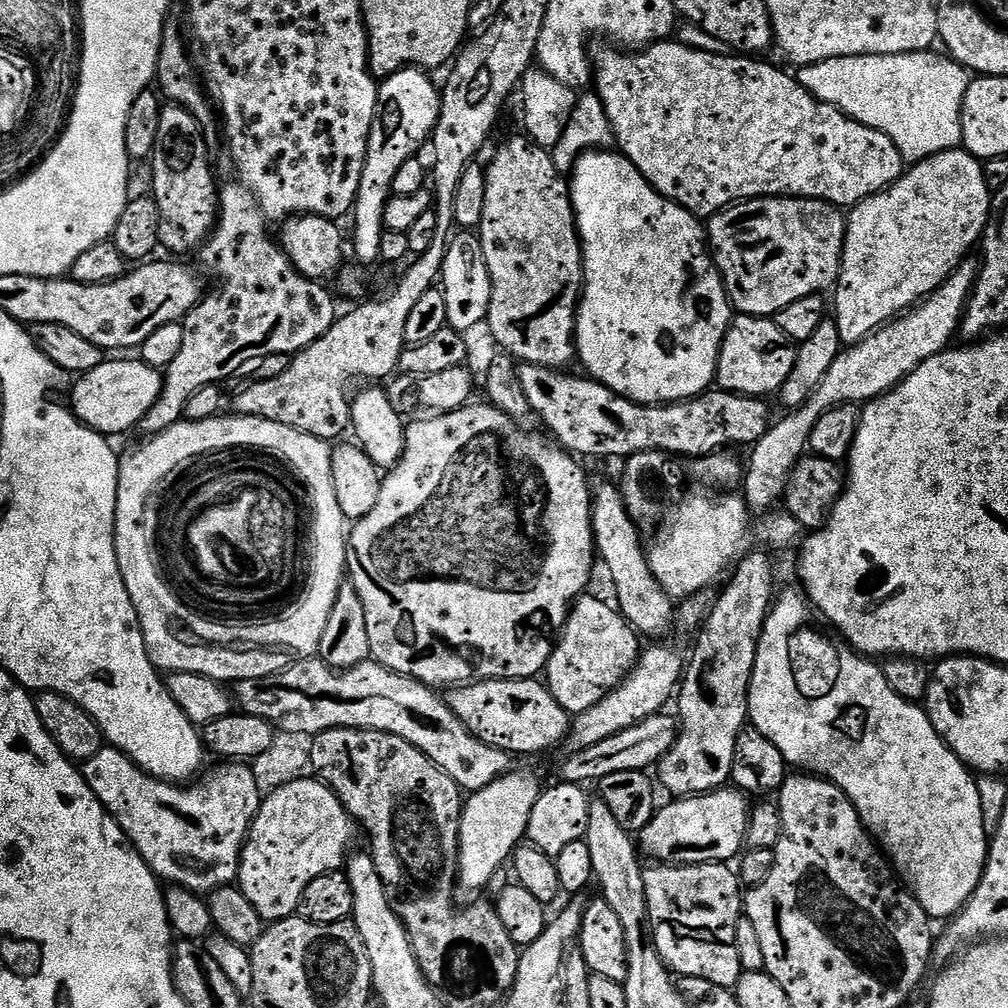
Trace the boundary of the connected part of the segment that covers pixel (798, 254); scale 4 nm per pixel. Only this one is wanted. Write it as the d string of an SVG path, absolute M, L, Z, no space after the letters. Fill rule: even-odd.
M761 196L758 200L745 200L737 202L724 208L711 217L706 224L706 240L710 245L710 255L719 270L720 276L724 280L724 289L728 291L728 298L732 302L732 307L741 316L763 316L765 318L775 317L777 312L781 312L790 302L798 302L798 298L806 298L823 293L823 288L831 289L835 285L836 279L840 277L840 259L844 253L844 225L846 216L835 204L829 204L827 200L806 200L803 198L793 198L787 196Z

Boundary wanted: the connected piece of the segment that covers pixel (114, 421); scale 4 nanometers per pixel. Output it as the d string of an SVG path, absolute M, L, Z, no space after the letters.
M139 358L133 360L105 359L94 370L83 373L80 380L71 385L72 400L70 407L79 420L103 436L115 438L123 432L135 429L140 420L158 402L160 392L164 389L163 375Z

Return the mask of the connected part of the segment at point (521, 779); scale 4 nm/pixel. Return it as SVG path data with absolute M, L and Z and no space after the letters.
M513 770L490 782L490 786L471 793L463 801L458 865L458 884L461 889L486 887L495 878L496 871L507 860L509 863L510 857L525 839L530 810L534 810L534 802L538 802L541 791L542 784L530 773Z

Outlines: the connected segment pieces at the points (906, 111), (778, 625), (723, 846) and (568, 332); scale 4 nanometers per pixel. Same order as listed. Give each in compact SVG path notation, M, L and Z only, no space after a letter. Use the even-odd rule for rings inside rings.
M929 50L893 56L843 56L801 67L798 79L810 95L824 104L839 108L851 120L886 134L886 138L890 138L894 146L898 146L905 161L915 162L930 158L939 152L960 148L962 144L960 115L970 83L970 72L964 65L956 63L951 55L943 55L939 56L936 50Z
M788 588L781 596L779 593L768 613L768 619L764 621L764 632L760 636L752 681L748 687L748 720L751 727L758 729L763 736L770 738L770 742L774 742L774 746L778 746L785 761L791 767L792 764L796 767L793 769L815 774L841 788L846 798L850 798L850 802L858 810L860 820L872 835L872 839L882 849L893 869L902 877L904 887L920 903L922 910L926 910L928 917L936 922L944 922L963 910L965 902L974 894L984 873L984 865L988 862L990 836L985 832L982 822L982 798L978 798L977 777L968 765L962 763L950 751L943 738L936 733L927 711L919 703L898 698L898 694L890 690L890 682L886 682L883 667L861 656L856 649L849 648L844 637L837 634L823 615L812 607L803 591L795 592L794 589Z
M728 786L717 788L714 792L706 792L703 796L673 799L668 802L672 804L666 805L665 808L664 805L657 807L654 818L638 833L639 851L645 857L653 856L653 861L666 864L714 864L735 861L741 855L748 839L748 800L749 797L745 793Z
M527 135L508 140L496 152L492 165L487 165L486 210L478 235L486 266L490 270L492 293L486 328L501 344L503 351L517 362L564 366L574 356L576 309L584 283L584 254L580 233L576 230L576 215L572 209L572 194L567 179L556 169L549 149L541 148Z

